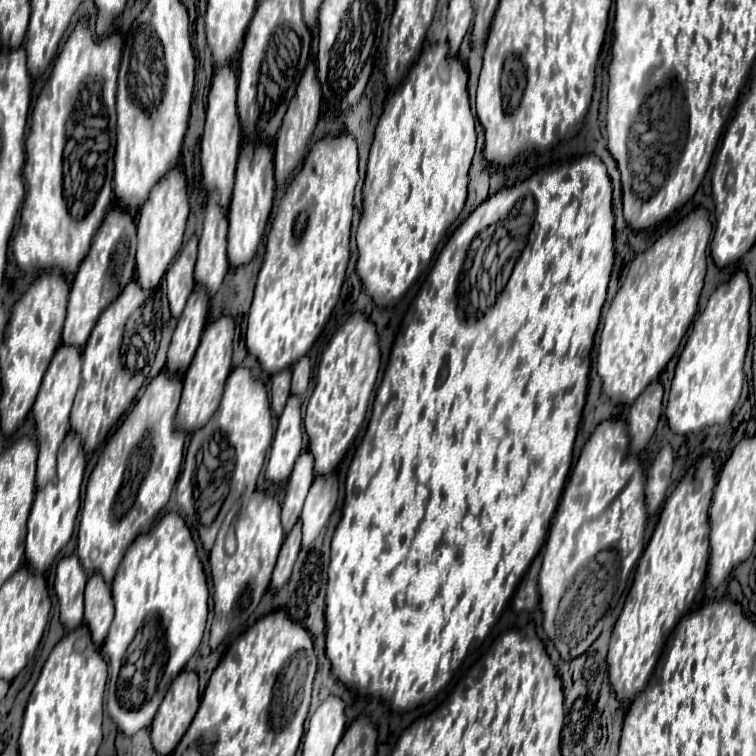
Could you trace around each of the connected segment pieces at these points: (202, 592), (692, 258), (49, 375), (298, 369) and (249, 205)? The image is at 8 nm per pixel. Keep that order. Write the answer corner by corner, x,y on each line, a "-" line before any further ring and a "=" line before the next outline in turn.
178,513
164,515
152,529
144,535
138,535
136,541
126,551
120,569
112,583
112,597
116,605
116,617
110,627
108,639
104,643
104,651
108,655
108,687
106,687
106,705
112,721
124,735
134,735
140,729
150,727
158,709
136,709
126,711
118,705
118,697
114,697
114,685
118,679
118,669
122,667
122,657
130,641
136,637
138,629
142,629
142,621
150,613
158,613
168,627
168,645
170,645
170,681
158,683
158,701
162,701
168,685
174,677
184,669
188,659
200,647
206,619
208,619
208,583
202,571
202,563
196,555
196,545
186,527
184,519
=
704,209
692,211
688,217
684,217
676,227
672,227
668,233
664,233
648,251
636,255
636,259
630,265
628,277
620,291
616,293
610,311
606,315
606,323
600,337
598,347
598,375
602,379
602,393
612,401
620,405
632,405
636,397
654,381
660,377
668,361
674,357
676,349
680,347
694,315
698,309
698,297
704,287
704,275
706,275
706,247
708,247
708,225
712,235
712,223
708,219
708,213
=
62,345
52,359
52,363
44,375
40,393
36,397
32,415
34,415
34,423
36,423
36,437
38,437
38,451
40,451
38,453
38,473
36,473
36,485
40,489
56,473
56,453
58,453
58,447
64,441
66,433
70,431
70,409
74,403
76,391
80,387
80,379
82,379
80,371
82,371
82,351
76,347
70,347
70,345
=
302,357
298,363
294,363
292,367
292,395
304,395
308,385
310,385
310,375
312,375
312,367
310,367
310,359
=
254,141
244,143
236,167
236,187
232,195
232,203
228,209
228,259
232,267
246,265
254,259
258,245
262,241
268,215
274,201
274,153
266,145
254,145

